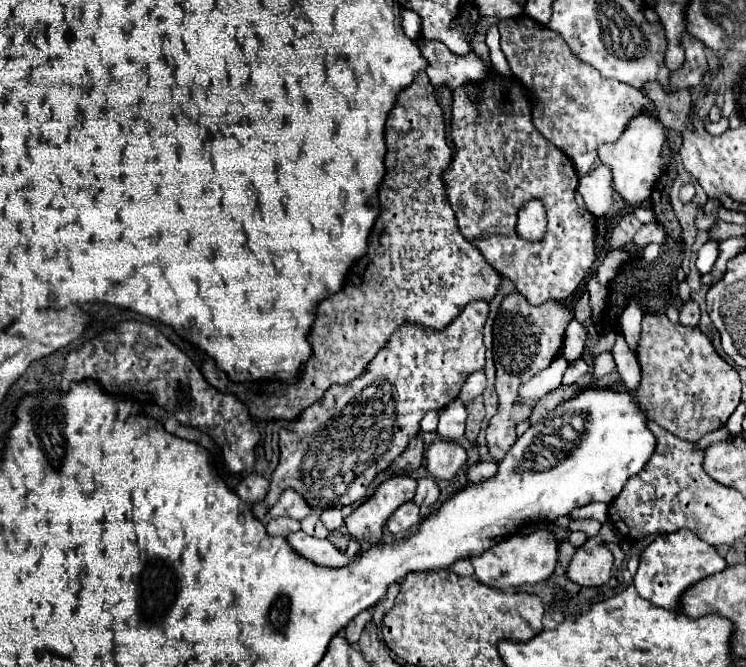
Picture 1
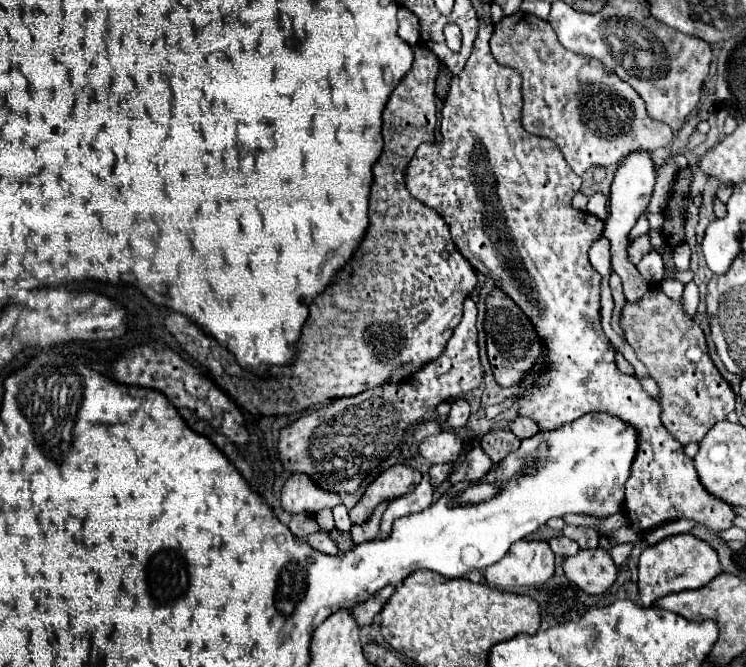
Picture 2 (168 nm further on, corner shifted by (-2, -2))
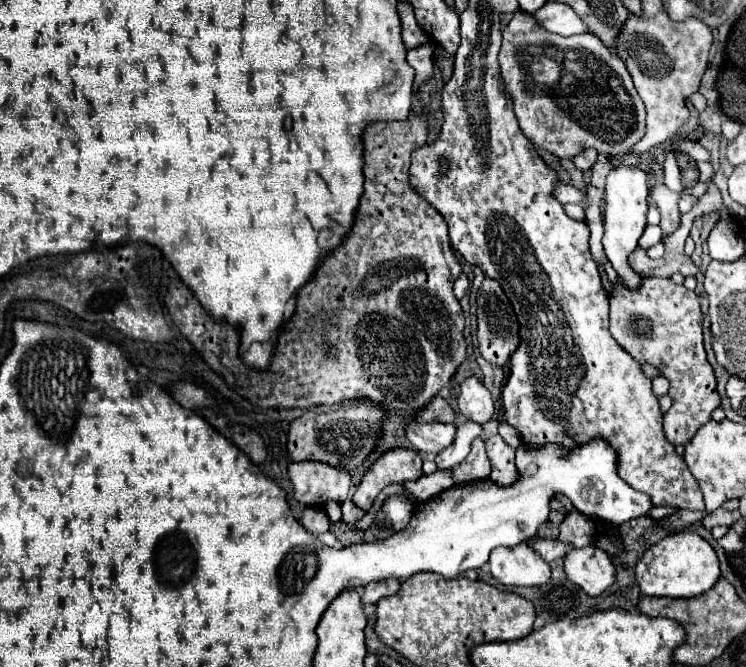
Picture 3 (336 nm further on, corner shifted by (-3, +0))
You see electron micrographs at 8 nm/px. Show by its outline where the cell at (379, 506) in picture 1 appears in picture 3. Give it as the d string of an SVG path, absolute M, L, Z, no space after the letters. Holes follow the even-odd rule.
M392 449L382 455L362 477L352 501L362 511L368 511L376 495L390 483L406 483L422 477L422 459L412 449Z

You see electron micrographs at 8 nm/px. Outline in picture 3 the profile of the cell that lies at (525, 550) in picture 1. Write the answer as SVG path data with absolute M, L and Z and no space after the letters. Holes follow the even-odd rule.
M528 545L494 549L490 555L490 573L502 585L544 585L550 579L550 565Z

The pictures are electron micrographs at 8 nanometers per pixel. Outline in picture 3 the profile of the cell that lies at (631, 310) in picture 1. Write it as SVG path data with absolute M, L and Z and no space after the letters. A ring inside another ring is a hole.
M620 165L606 177L606 209L604 209L604 237L602 245L608 261L616 269L624 287L636 291L642 285L642 277L628 265L628 255L638 247L638 239L646 227L646 197L648 197L648 175L640 165Z

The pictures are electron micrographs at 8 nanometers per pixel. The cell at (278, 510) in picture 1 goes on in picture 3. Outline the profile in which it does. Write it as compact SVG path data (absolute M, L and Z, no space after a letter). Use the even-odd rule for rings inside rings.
M300 461L288 465L288 475L298 503L324 505L328 499L344 503L348 497L350 475L344 469L318 465L316 461Z

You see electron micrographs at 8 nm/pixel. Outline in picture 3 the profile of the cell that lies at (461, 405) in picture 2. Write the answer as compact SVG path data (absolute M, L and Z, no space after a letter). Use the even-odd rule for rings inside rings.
M468 377L460 385L460 395L458 395L456 403L458 403L460 413L466 419L476 421L480 425L490 421L490 417L494 413L494 403L492 403L490 393L476 377Z

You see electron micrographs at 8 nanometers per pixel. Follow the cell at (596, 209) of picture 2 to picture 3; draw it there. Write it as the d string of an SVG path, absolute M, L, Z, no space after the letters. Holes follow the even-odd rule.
M600 155L598 157L598 165L594 165L590 185L596 187L596 189L604 189L604 181L606 181L608 171L610 171L610 159L606 155Z

